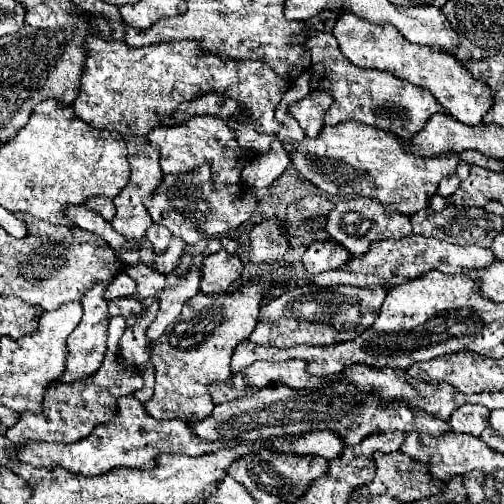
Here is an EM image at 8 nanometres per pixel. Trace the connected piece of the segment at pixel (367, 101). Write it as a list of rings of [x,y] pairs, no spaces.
[[[313,31],[311,35],[303,37],[303,47],[309,51],[311,69],[315,71],[315,79],[311,79],[311,91],[331,93],[333,97],[331,107],[325,111],[325,125],[337,125],[341,121],[353,119],[383,131],[391,131],[401,139],[409,139],[413,131],[419,131],[433,113],[443,111],[443,107],[439,107],[427,89],[397,79],[389,71],[361,69],[351,65],[339,51],[339,45],[331,33]]]

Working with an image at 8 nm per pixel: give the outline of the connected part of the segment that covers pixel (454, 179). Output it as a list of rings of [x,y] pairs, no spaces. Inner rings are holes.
[[[455,173],[449,177],[443,177],[439,183],[439,195],[443,195],[443,197],[453,195],[457,191],[457,187],[459,187],[459,177]],[[451,187],[455,187],[455,189],[451,189]]]

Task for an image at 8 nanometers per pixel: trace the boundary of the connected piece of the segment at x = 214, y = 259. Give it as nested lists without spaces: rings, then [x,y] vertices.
[[[219,251],[213,255],[207,255],[203,259],[201,269],[201,291],[203,293],[221,293],[225,291],[235,279],[239,279],[243,271],[243,265],[237,255]]]

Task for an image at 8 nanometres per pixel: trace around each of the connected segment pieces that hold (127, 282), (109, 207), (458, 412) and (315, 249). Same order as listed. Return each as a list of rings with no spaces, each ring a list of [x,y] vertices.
[[[117,275],[105,289],[103,297],[105,301],[111,301],[111,299],[117,299],[117,297],[133,297],[137,293],[137,285],[131,277],[127,275]]]
[[[91,197],[85,201],[85,207],[103,215],[103,219],[111,221],[115,217],[115,205],[113,205],[113,199],[107,199],[107,197]]]
[[[463,405],[457,407],[449,419],[449,425],[459,433],[469,433],[479,437],[488,427],[490,411],[482,405]]]
[[[333,239],[313,241],[307,249],[307,253],[303,255],[303,265],[305,265],[307,273],[313,277],[327,269],[341,267],[343,263],[347,263],[349,257],[351,257],[351,253],[343,245],[335,243]]]

